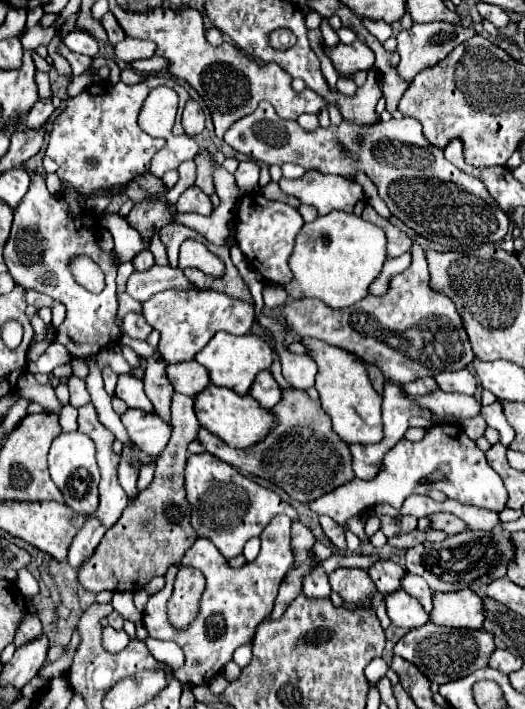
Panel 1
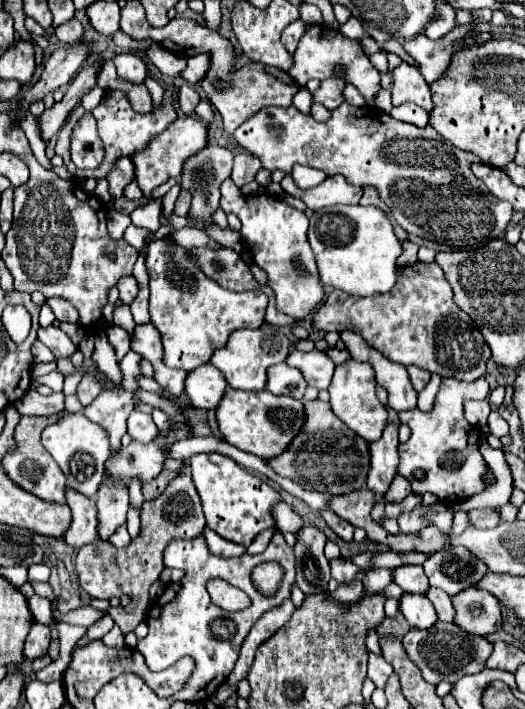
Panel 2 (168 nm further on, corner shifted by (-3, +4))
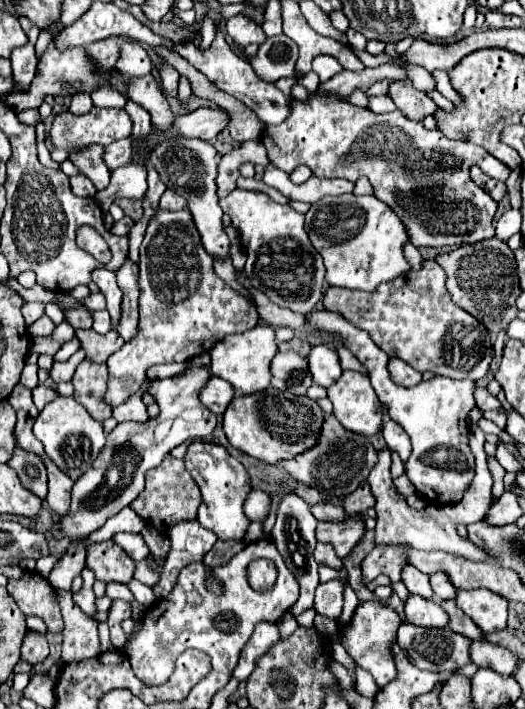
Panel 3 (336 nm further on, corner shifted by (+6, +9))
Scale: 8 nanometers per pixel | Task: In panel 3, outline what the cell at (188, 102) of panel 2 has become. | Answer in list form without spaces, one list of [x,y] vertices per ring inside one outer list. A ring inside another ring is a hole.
[[[166,63],[160,65],[158,69],[160,69],[160,77],[162,77],[164,93],[166,93],[168,97],[176,97],[176,95],[178,95],[178,79],[180,79],[178,71],[176,71],[174,67],[166,65]]]

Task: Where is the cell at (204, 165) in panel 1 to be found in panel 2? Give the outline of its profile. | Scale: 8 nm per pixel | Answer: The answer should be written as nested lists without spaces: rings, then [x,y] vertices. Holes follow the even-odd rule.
[[[231,178],[223,182],[221,208],[225,214],[233,212],[243,222],[243,242],[251,250],[255,262],[267,272],[267,284],[277,296],[277,308],[297,320],[313,314],[325,298],[325,286],[319,278],[315,256],[307,240],[307,216],[269,194],[245,196]]]

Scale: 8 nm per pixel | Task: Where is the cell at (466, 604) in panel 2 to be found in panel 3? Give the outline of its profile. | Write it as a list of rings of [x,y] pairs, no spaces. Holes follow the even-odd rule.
[[[488,589],[458,591],[456,605],[482,629],[482,633],[500,631],[506,627],[508,601]]]

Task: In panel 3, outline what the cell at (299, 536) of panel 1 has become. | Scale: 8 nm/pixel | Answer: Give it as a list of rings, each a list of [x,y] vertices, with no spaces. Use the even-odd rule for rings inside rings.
[[[254,489],[254,491],[250,491],[250,495],[244,503],[244,511],[252,521],[264,521],[270,513],[270,505],[272,505],[270,495],[264,493],[264,491]]]

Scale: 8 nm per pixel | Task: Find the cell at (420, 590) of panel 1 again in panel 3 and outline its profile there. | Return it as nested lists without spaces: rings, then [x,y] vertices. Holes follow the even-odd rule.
[[[442,601],[442,609],[448,613],[448,619],[450,619],[448,627],[450,627],[452,631],[462,633],[462,635],[466,635],[466,637],[472,639],[472,641],[484,639],[484,637],[482,637],[482,631],[476,629],[476,625],[474,625],[474,621],[472,621],[470,617],[462,615],[462,611],[456,607],[454,601]]]

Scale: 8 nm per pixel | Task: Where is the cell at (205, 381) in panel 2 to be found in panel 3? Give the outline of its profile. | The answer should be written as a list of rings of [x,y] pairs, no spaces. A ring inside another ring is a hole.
[[[214,375],[206,381],[206,385],[200,391],[202,405],[206,405],[214,415],[222,415],[228,403],[232,401],[232,397],[234,397],[234,387],[230,387],[230,383]]]

